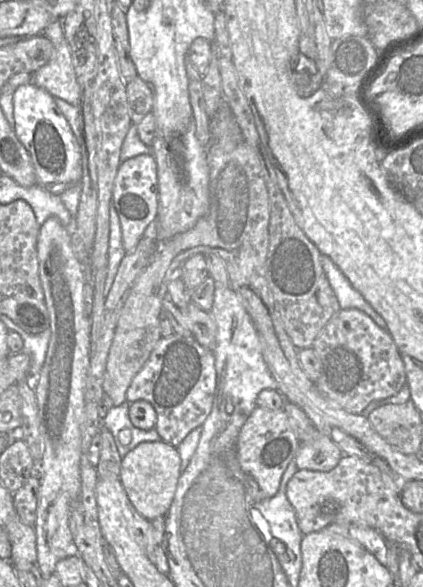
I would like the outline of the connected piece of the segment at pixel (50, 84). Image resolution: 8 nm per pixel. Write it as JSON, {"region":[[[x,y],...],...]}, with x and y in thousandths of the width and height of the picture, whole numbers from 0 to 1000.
{"region":[[[147,32],[125,36],[99,56],[125,72],[130,89],[111,111],[80,124],[78,140],[130,167],[184,181],[189,148],[154,65]]]}

